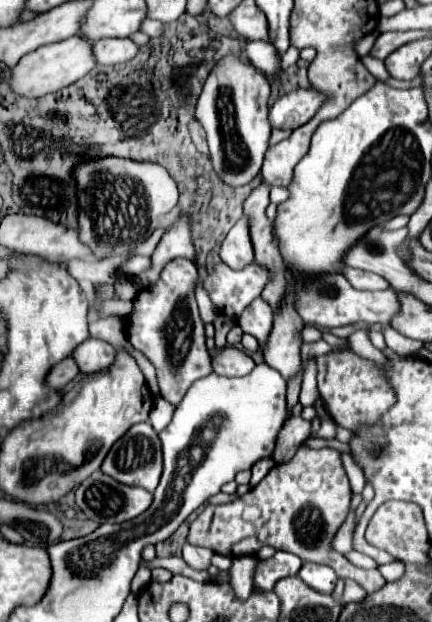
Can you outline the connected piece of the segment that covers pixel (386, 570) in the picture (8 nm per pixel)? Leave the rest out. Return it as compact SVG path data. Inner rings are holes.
M401 562L383 564L383 566L379 566L379 572L381 572L381 576L383 576L387 582L393 582L393 580L403 572L403 564L401 564Z

